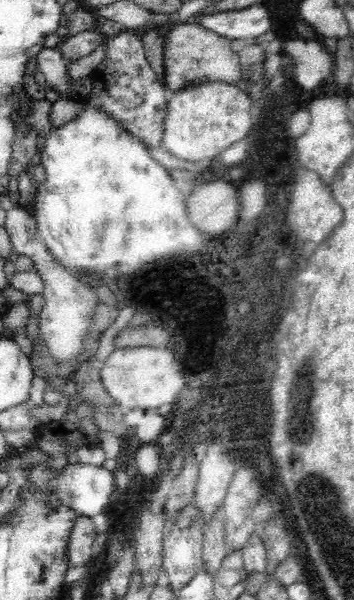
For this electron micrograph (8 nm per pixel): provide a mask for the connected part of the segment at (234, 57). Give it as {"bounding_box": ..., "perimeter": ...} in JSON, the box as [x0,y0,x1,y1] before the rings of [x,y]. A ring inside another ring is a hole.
{"bounding_box":[164,23,241,92],"perimeter":[[[200,23],[176,24],[164,38],[164,79],[168,92],[178,92],[203,81],[237,82],[241,78],[241,60],[236,43],[202,27]]]}

